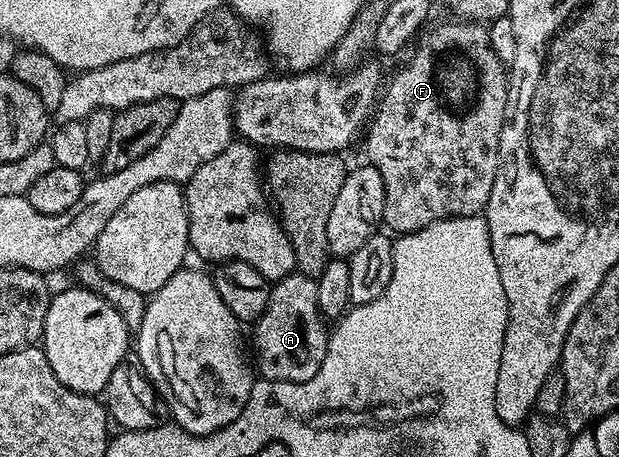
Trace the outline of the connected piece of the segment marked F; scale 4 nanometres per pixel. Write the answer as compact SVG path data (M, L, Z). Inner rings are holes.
M451 18L448 24L439 24L436 28L428 27L426 31L418 37L417 43L414 45L415 53L407 60L407 68L399 68L395 72L395 77L391 81L386 81L385 87L381 92L381 99L378 101L377 107L374 109L373 115L370 117L369 123L365 128L365 136L367 132L367 158L366 163L376 167L380 171L382 181L385 184L385 202L382 223L391 227L390 231L395 234L405 232L416 232L425 226L429 226L438 220L447 220L451 216L478 216L484 211L489 202L489 194L493 190L493 182L497 178L497 170L499 169L499 143L501 142L501 134L503 133L503 125L509 116L509 72L502 62L497 58L497 54L493 54L493 46L489 46L489 34L486 27L482 23L472 23L458 18Z

